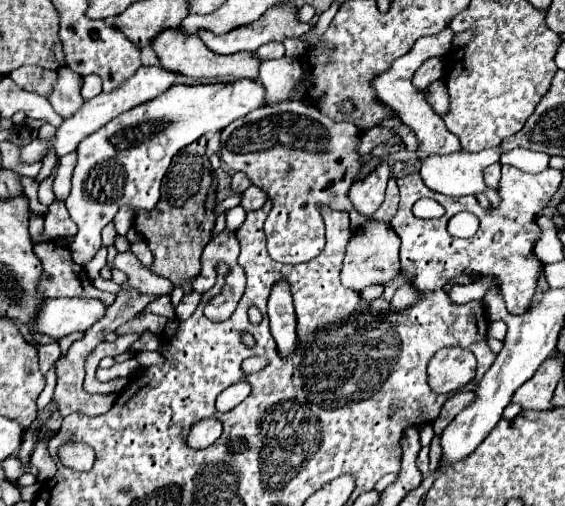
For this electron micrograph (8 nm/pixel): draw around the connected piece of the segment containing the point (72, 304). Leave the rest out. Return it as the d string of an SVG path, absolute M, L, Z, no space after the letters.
M46 299L32 331L60 339L74 331L88 331L106 315L106 311L108 305L104 305L104 301L100 299Z

